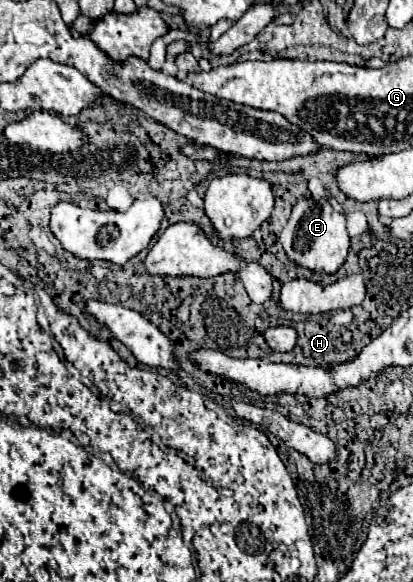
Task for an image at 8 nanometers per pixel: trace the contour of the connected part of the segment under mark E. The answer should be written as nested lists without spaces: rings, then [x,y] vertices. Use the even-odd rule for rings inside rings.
[[[304,196],[292,208],[288,224],[284,226],[284,230],[280,234],[280,242],[282,242],[282,248],[286,250],[288,258],[292,262],[296,262],[298,266],[334,274],[344,264],[344,260],[348,256],[348,248],[350,248],[350,236],[346,232],[346,216],[342,210],[332,208],[328,196],[320,198],[318,204],[314,204],[314,200],[310,196]]]

